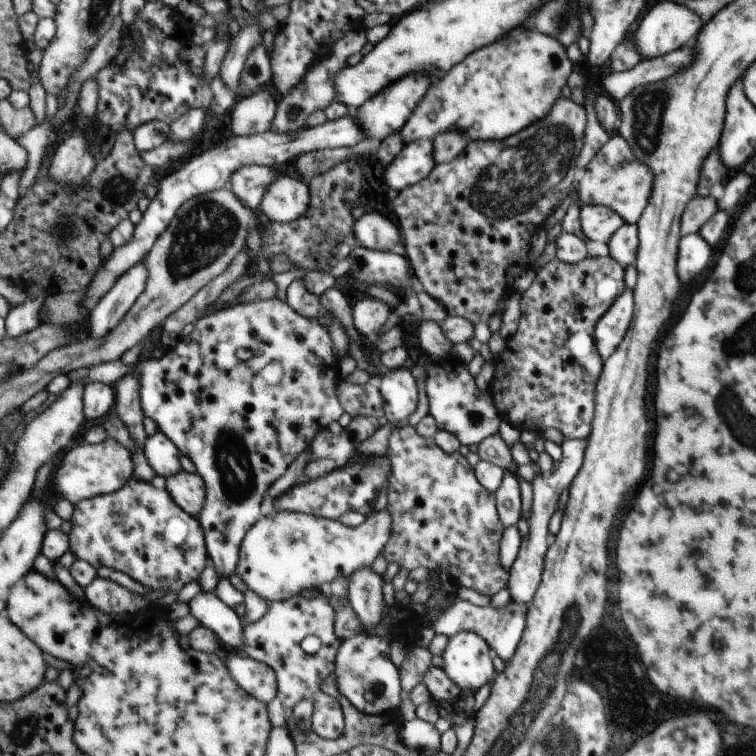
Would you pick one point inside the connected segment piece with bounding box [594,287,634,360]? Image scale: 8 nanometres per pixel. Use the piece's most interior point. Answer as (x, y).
(610, 330)

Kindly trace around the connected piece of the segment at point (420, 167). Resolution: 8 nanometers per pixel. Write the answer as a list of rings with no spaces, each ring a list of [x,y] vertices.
[[[432,141],[405,144],[402,151],[385,166],[384,180],[390,189],[402,191],[429,177],[436,168]]]

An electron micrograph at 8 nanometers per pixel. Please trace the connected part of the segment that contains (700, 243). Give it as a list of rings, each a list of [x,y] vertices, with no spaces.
[[[699,233],[682,236],[678,274],[682,282],[692,282],[694,276],[705,274],[708,262],[712,258],[712,248]]]

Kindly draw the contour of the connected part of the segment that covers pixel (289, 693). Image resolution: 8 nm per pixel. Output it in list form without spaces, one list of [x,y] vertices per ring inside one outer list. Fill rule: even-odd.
[[[328,592],[319,593],[314,598],[298,595],[282,601],[270,601],[268,604],[267,612],[261,620],[245,624],[240,649],[250,658],[268,664],[276,674],[278,692],[267,705],[273,727],[285,727],[293,714],[294,706],[302,700],[312,699],[315,703],[313,730],[321,738],[338,739],[345,728],[344,713],[338,700],[320,689],[324,680],[334,673],[340,646],[340,641],[335,636],[335,611],[330,605]],[[307,636],[316,636],[321,640],[320,650],[316,654],[308,654],[301,648],[301,642]]]

